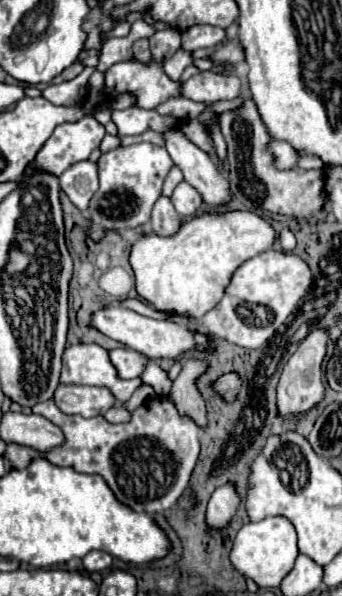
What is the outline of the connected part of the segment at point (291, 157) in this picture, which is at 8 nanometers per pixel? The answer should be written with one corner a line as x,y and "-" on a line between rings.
271,138
265,148
267,148
267,152
273,156
273,164
275,164
277,170
291,170
291,168
297,168
300,156
287,142
281,142
281,140

